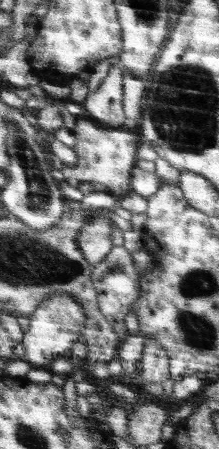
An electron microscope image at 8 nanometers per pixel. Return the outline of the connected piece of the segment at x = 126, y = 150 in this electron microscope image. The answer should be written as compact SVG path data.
M79 117L74 124L73 134L76 137L74 150L78 161L72 168L65 166L61 173L64 177L75 178L80 183L90 181L100 183L112 194L124 197L130 193L130 180L132 180L132 168L134 168L134 158L140 145L140 135L137 131L128 128L114 127L108 128L104 124L94 124L90 117Z

